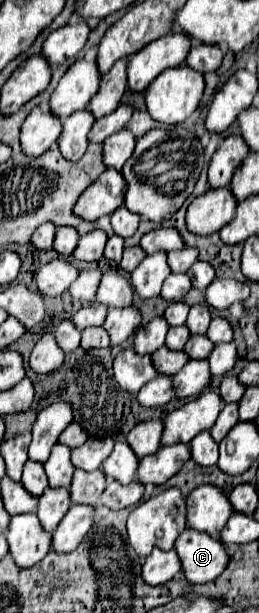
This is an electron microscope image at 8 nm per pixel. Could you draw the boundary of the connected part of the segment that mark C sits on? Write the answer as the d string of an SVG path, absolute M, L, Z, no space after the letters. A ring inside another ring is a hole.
M186 529L176 541L182 569L190 583L208 583L226 569L226 547L208 533Z

